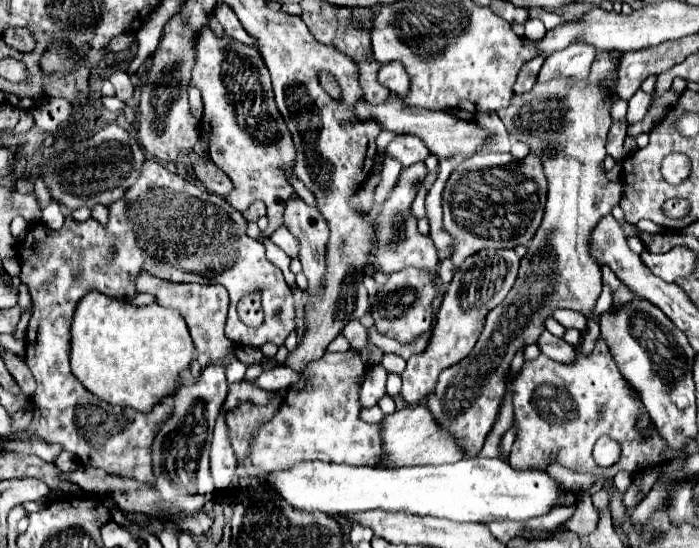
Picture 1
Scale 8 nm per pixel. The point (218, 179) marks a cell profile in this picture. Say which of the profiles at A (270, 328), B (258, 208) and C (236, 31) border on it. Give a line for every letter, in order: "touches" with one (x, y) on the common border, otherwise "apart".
A: touches (209, 190)
B: apart
C: apart

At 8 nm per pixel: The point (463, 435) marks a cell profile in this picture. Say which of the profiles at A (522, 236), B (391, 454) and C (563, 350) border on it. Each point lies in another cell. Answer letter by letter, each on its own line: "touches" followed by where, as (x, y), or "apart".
A: touches (546, 193)
B: touches (442, 429)
C: touches (540, 334)

